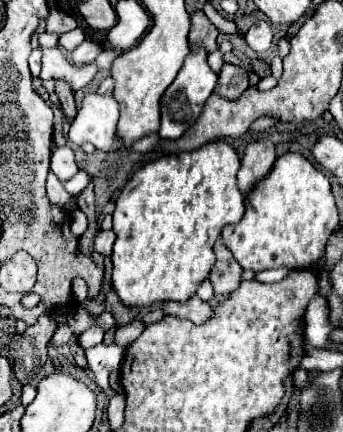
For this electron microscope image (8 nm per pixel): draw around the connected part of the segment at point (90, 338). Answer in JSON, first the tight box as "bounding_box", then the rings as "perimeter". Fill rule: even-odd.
{"bounding_box":[79,328,101,350],"perimeter":[[[89,328],[87,332],[83,332],[79,336],[79,346],[83,350],[89,350],[89,348],[93,348],[97,344],[101,344],[101,332],[99,332],[99,328]]]}

